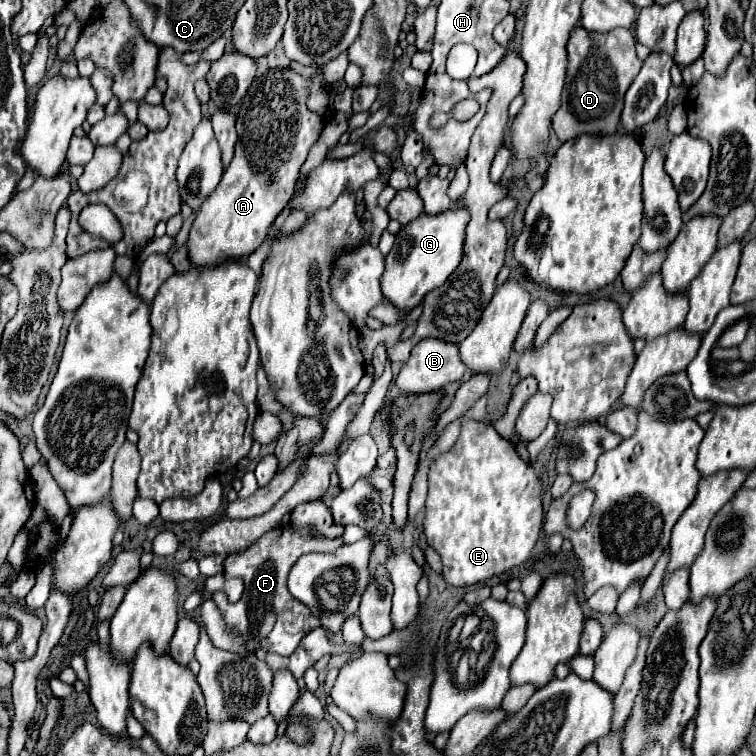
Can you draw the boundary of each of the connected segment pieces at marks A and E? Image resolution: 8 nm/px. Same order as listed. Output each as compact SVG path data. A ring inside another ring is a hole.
M288 67L270 69L266 75L252 81L236 121L236 155L218 187L196 211L190 229L186 247L192 265L216 267L222 259L248 257L262 245L276 215L294 195L300 167L326 123L324 117L308 111L306 95L306 79Z
M466 419L456 443L430 463L424 533L428 545L442 555L442 575L454 587L470 587L522 565L540 537L542 515L542 481L532 465L518 455L514 443L500 437L486 421Z

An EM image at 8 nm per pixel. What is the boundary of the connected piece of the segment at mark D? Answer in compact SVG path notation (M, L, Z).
M576 25L572 29L566 45L568 71L560 99L562 103L552 117L552 129L562 143L580 135L612 135L618 131L624 93L642 67L634 45L636 39L630 29L618 27L616 31L608 31L602 35L586 31L582 25Z

